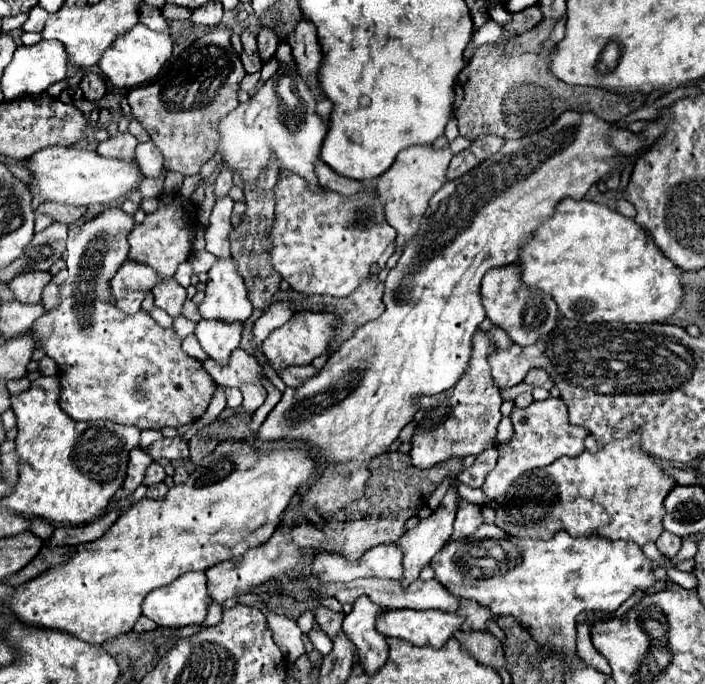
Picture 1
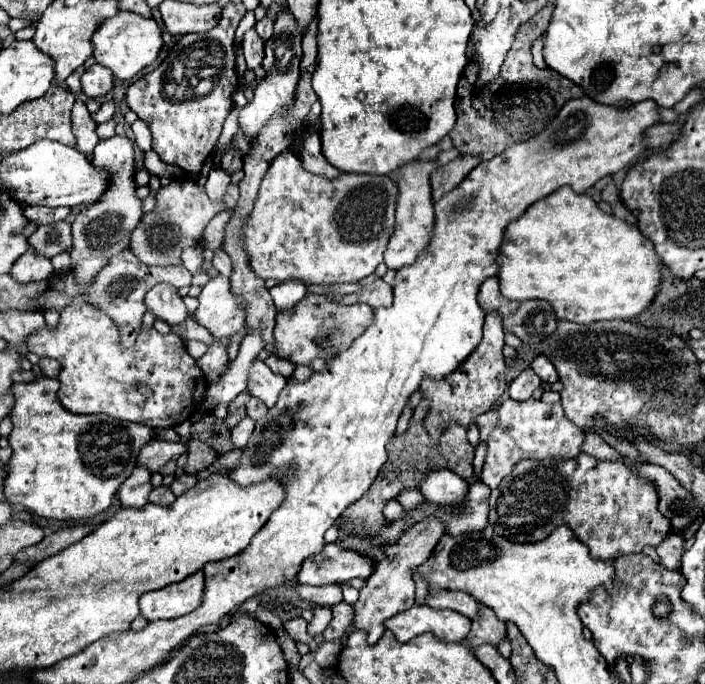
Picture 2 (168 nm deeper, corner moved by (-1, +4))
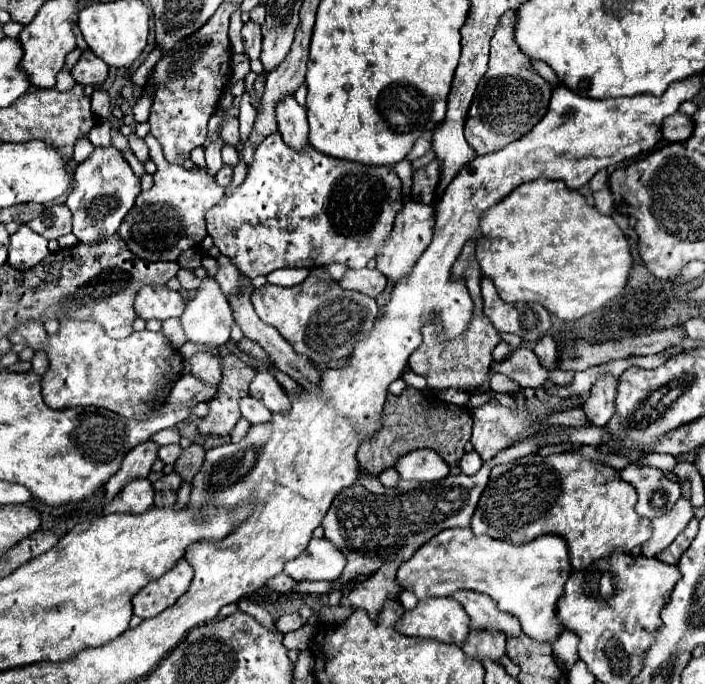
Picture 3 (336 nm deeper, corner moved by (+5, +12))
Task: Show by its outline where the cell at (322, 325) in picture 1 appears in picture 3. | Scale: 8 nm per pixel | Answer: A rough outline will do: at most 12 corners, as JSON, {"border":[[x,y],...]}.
{"border":[[313,276],[251,294],[317,364],[347,358],[377,302]]}

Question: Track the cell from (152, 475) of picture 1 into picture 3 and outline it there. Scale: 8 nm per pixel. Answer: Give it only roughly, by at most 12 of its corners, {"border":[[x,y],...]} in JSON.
{"border":[[179,444],[163,446],[159,458],[173,464],[181,454]]}

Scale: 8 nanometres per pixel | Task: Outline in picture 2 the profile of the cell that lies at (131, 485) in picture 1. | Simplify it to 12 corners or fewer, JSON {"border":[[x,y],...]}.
{"border":[[137,466],[117,496],[123,508],[143,508],[153,490],[147,468]]}

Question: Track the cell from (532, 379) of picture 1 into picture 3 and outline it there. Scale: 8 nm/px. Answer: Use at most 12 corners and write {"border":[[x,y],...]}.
{"border":[[549,334],[535,344],[543,368],[555,370],[559,346]]}

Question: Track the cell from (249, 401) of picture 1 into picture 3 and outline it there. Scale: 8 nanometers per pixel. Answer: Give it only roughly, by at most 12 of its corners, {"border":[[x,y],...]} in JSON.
{"border":[[243,396],[243,418],[251,424],[269,422],[271,412],[253,396]]}

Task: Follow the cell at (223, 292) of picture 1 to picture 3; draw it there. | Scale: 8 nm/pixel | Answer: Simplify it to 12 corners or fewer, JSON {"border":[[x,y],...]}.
{"border":[[215,278],[181,314],[189,342],[221,346],[233,314]]}

